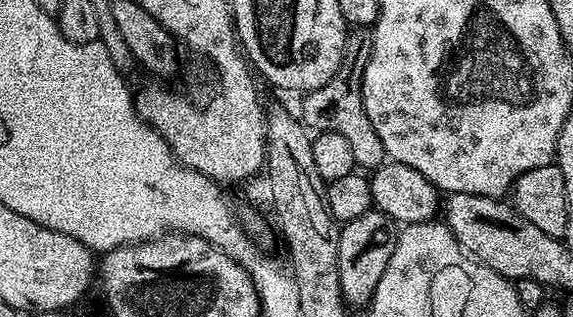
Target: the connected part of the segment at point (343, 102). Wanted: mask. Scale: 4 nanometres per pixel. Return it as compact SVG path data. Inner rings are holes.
M365 26L348 29L343 62L339 65L339 71L333 76L333 80L329 80L329 84L316 90L308 90L302 95L303 114L301 113L303 125L312 131L328 130L344 137L349 148L353 148L356 167L367 172L374 171L375 167L382 166L385 161L381 136L377 136L369 116L365 116L363 73L369 59L371 59L371 30Z

